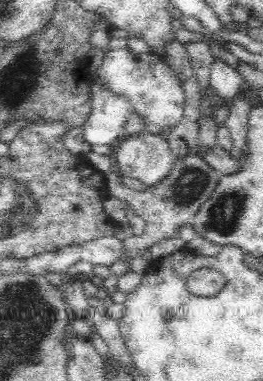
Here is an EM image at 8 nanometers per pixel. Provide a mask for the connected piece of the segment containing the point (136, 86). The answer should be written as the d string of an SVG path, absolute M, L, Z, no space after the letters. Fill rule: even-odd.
M127 48L109 50L104 55L96 78L111 94L127 98L131 112L137 113L143 120L142 131L165 135L183 117L186 100L184 89L179 78L158 54L136 54Z

